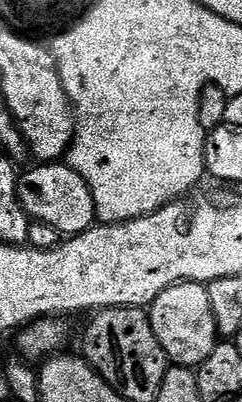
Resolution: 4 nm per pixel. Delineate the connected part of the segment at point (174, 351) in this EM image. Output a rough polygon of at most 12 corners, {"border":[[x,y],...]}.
{"border":[[205,284],[149,305],[167,361],[197,369],[220,342]]}

